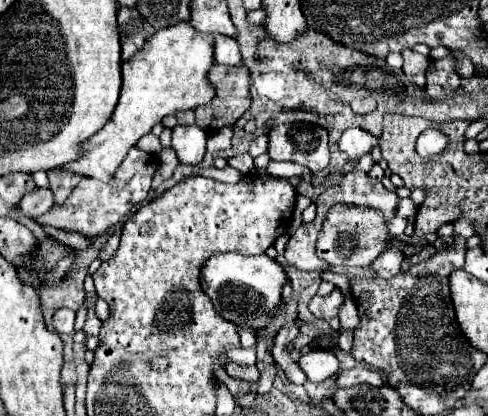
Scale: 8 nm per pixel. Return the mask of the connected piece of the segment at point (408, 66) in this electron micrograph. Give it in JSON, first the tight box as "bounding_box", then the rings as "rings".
{"bounding_box":[402,50,430,86],"rings":[[[402,50],[402,56],[404,56],[404,74],[418,86],[424,86],[426,84],[426,70],[428,70],[428,64],[430,64],[430,58],[424,56],[424,54],[418,54],[414,50]]]}

